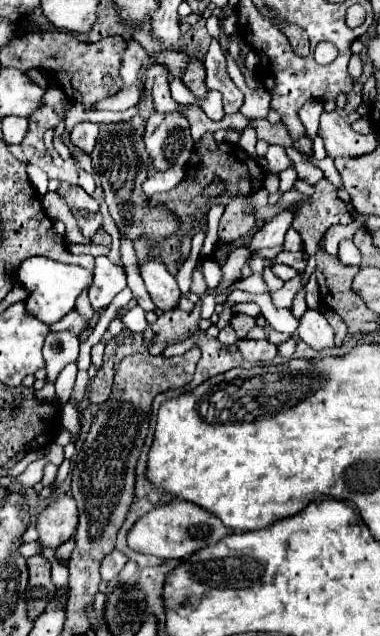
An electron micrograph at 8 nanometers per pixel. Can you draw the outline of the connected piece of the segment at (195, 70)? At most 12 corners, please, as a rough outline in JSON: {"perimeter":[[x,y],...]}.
{"perimeter":[[192,57],[184,81],[196,97],[204,97],[208,87],[204,59]]}

